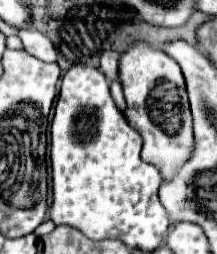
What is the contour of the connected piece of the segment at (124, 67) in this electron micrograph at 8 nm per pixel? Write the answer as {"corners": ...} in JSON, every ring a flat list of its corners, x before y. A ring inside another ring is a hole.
{"corners":[[137,42,121,54,119,80,127,100,125,118,129,126,135,128,143,138,141,158,161,172,163,182,173,180,183,164,191,160,195,148,193,118,179,64,163,50,151,48,145,42]]}

